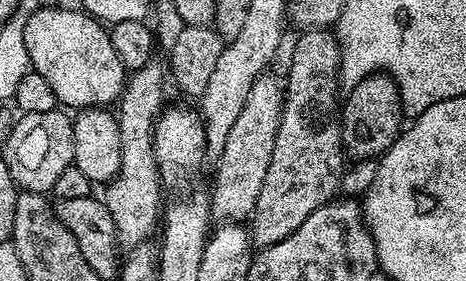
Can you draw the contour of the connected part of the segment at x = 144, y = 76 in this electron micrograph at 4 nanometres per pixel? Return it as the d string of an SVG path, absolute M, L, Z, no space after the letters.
M157 60L148 62L143 64L143 68L132 71L128 75L120 98L115 103L123 160L119 162L119 172L112 182L104 187L103 201L107 212L111 212L111 220L115 220L117 241L125 248L146 243L153 225L155 225L154 230L158 225L159 215L163 210L163 201L161 202L163 179L157 168L153 147L153 133L157 117L166 105L164 94L167 70L162 63L160 66L159 62Z

